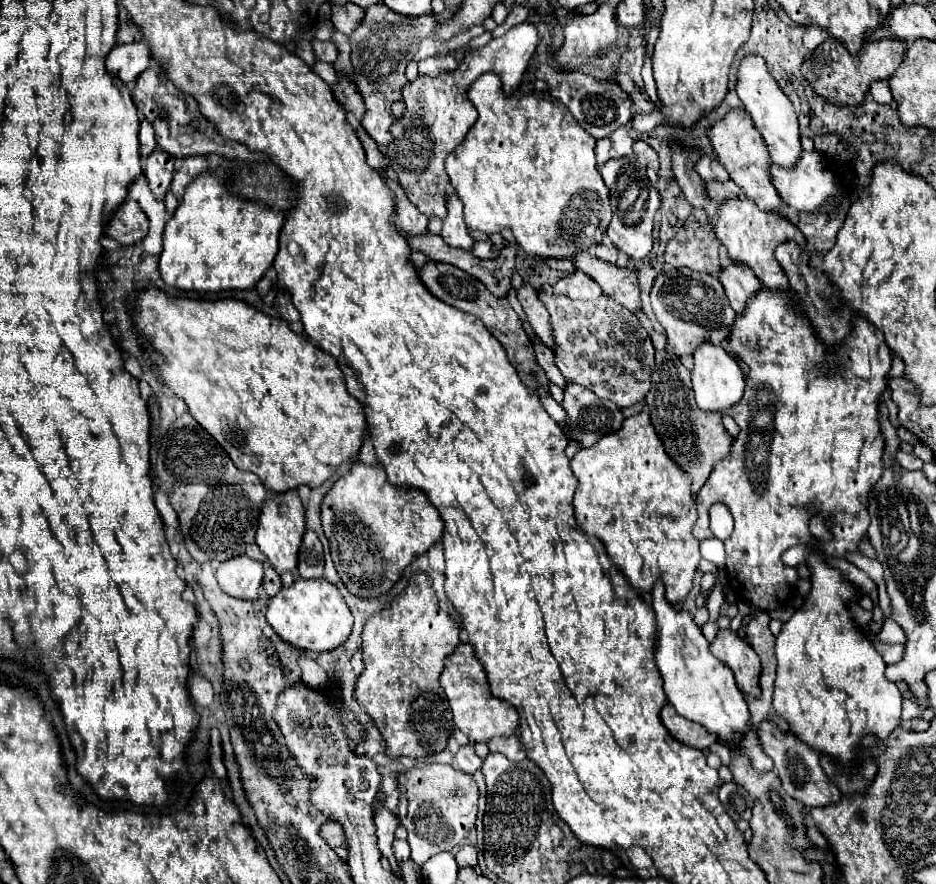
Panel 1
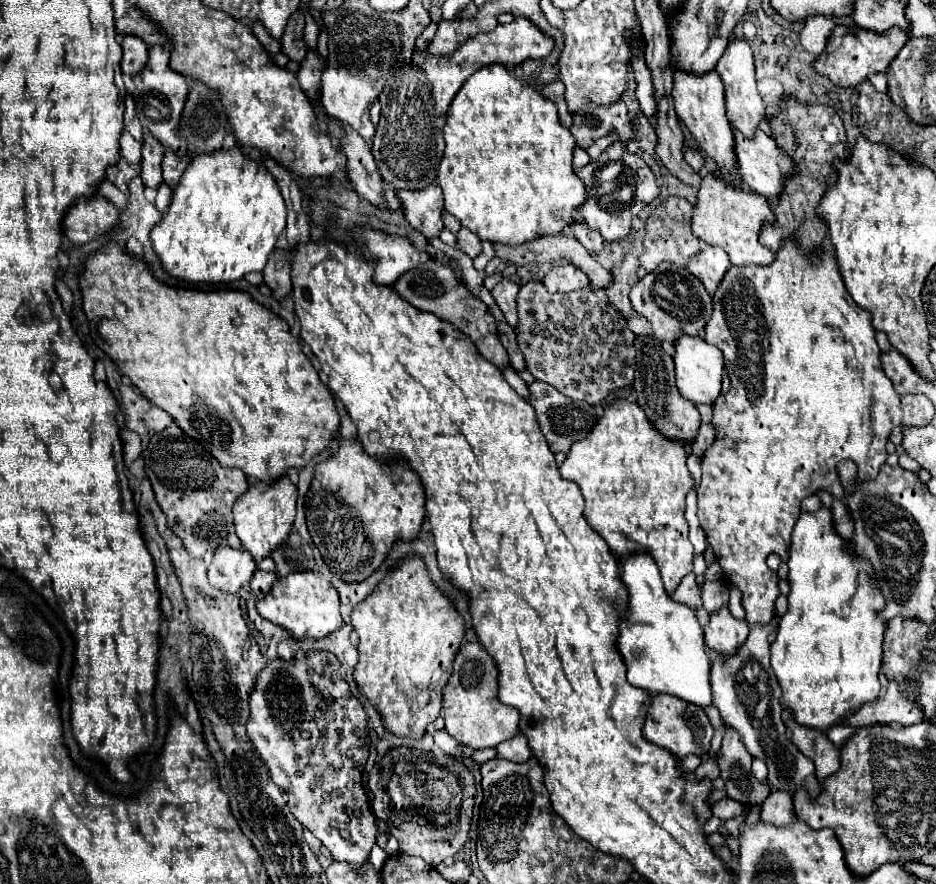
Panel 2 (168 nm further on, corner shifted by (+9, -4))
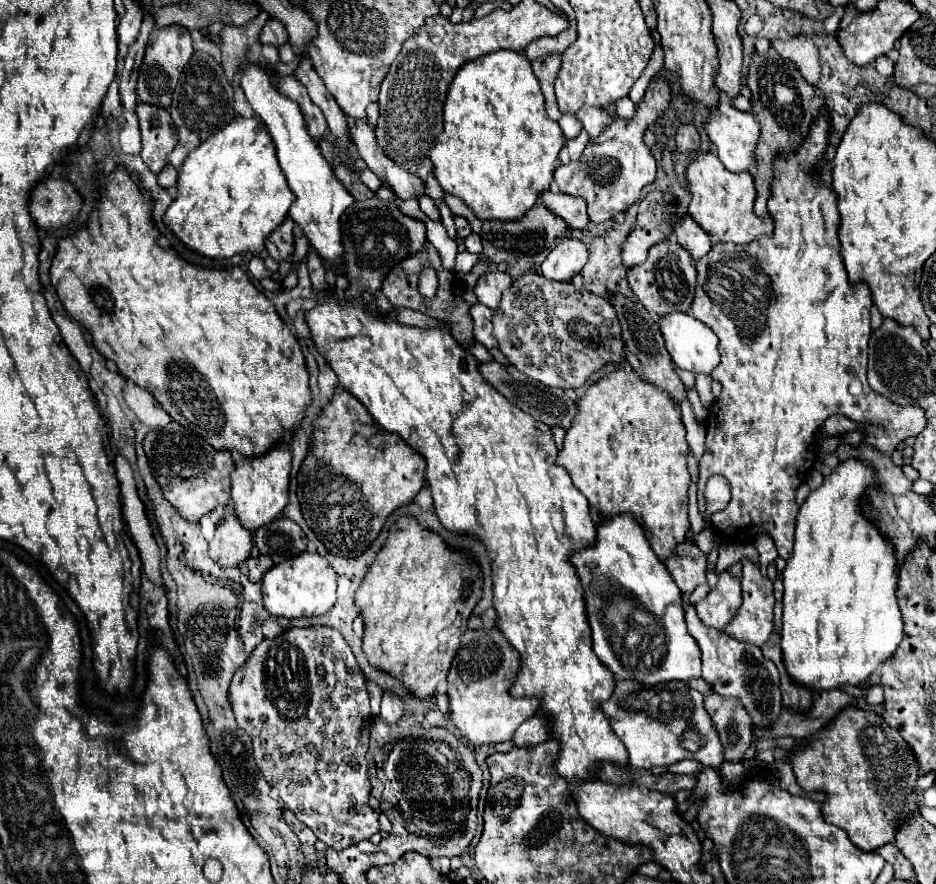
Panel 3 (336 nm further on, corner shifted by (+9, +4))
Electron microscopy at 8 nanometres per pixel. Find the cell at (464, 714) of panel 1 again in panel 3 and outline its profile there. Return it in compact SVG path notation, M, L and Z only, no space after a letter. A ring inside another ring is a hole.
M498 628L466 630L462 636L462 644L448 674L448 698L454 726L474 746L512 740L516 728L538 712L538 698L516 698L510 694L510 686L516 680L518 668L520 656Z

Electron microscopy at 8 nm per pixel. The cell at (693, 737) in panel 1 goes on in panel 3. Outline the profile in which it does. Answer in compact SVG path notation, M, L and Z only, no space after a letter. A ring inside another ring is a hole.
M616 680L610 700L600 704L612 730L620 736L628 752L628 766L652 768L670 766L678 760L696 760L702 766L720 768L722 742L714 722L702 706L702 694L680 680L662 684L638 684L634 680ZM634 688L638 688L634 692Z

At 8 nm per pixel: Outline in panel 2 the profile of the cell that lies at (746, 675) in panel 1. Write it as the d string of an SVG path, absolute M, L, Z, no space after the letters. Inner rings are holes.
M720 608L710 616L710 624L704 628L706 646L722 656L734 656L738 646L748 636L748 622L736 620L728 608Z

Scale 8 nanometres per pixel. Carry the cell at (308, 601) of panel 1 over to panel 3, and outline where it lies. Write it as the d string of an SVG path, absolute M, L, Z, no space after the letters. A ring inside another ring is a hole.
M302 552L272 566L262 578L264 608L278 618L300 618L326 614L336 604L336 572L318 552Z

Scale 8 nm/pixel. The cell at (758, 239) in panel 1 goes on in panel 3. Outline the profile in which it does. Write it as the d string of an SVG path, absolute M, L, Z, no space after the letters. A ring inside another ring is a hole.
M714 152L698 154L686 168L688 192L692 194L692 202L688 206L688 214L710 234L714 242L736 242L746 244L758 236L770 234L774 228L772 216L756 216L752 206L756 198L754 178L750 172L730 172L718 160Z

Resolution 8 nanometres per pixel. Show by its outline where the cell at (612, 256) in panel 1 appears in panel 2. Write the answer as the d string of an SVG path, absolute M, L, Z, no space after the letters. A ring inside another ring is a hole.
M574 224L572 230L574 230L576 238L580 240L580 244L582 244L588 252L602 252L602 250L604 250L604 240L602 240L602 236L600 236L598 232L590 230L590 228L584 226L584 224Z

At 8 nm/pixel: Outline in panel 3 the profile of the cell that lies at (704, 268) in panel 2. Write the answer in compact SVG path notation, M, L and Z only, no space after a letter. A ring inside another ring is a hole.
M688 214L680 216L674 222L674 234L676 234L676 240L692 254L694 260L700 260L712 248L710 236Z

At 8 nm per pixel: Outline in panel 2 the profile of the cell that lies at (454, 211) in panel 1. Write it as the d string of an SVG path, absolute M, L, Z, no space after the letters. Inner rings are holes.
M426 186L424 190L398 190L398 196L406 208L406 220L410 226L424 234L428 240L440 236L444 226L444 204L442 204L442 188Z

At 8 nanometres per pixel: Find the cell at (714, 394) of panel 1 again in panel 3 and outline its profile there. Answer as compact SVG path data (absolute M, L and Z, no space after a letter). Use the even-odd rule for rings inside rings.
M672 312L660 318L660 330L666 342L666 350L670 352L674 364L682 370L690 370L696 374L710 374L714 370L714 366L718 366L720 362L720 354L718 354L718 336L700 320L696 320L694 316L686 314L686 312Z

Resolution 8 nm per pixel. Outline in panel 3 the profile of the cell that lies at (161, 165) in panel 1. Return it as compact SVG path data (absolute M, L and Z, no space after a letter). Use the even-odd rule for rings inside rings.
M138 102L136 114L142 132L142 158L148 168L158 174L166 164L166 156L172 152L174 142L178 142L178 130L170 120L166 108L154 108L152 104Z

